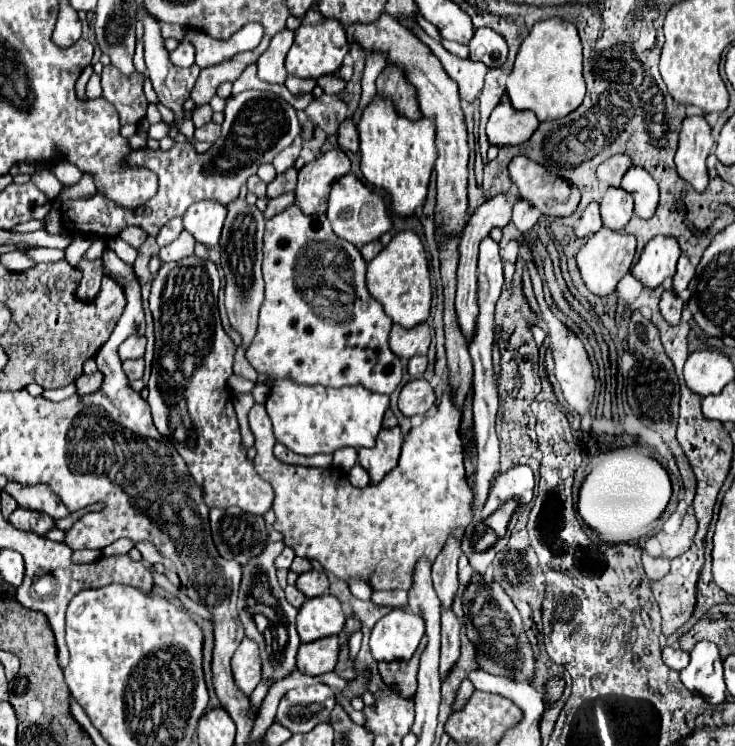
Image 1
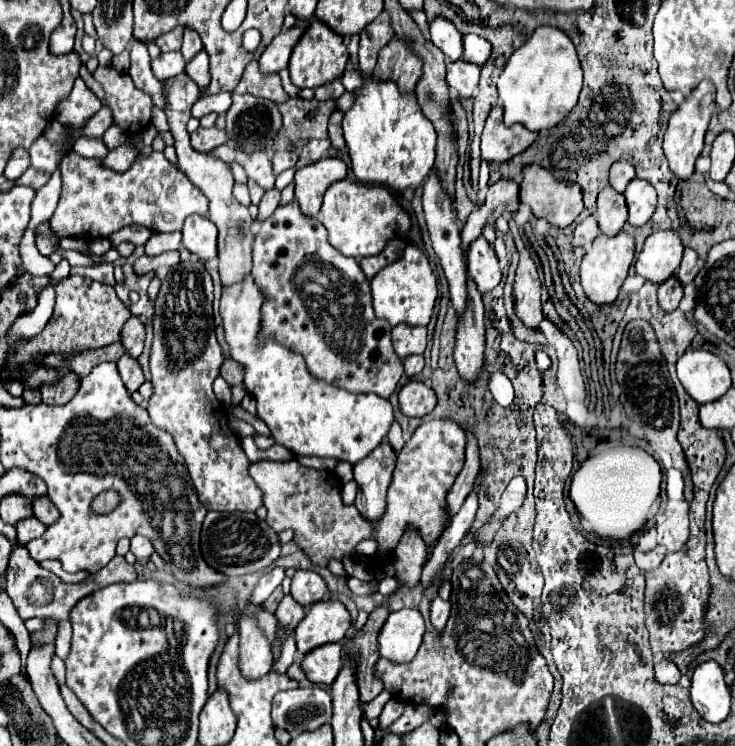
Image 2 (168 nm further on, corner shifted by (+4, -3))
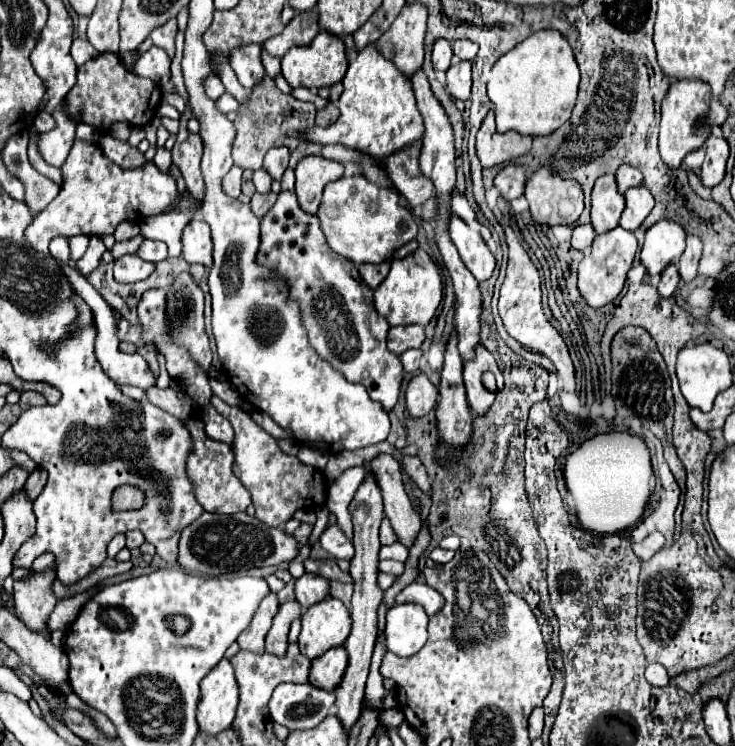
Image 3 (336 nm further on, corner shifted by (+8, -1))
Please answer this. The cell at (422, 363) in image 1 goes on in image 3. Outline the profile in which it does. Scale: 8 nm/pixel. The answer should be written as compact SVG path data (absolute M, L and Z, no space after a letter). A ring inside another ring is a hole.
M409 349L401 355L401 363L407 373L415 373L421 367L421 349Z

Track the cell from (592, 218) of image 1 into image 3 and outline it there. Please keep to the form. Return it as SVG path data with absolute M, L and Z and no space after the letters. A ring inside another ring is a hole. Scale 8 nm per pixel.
M577 225L577 227L573 229L571 245L573 245L575 249L579 249L579 251L585 251L585 249L591 247L595 235L597 235L597 233L595 233L593 225Z

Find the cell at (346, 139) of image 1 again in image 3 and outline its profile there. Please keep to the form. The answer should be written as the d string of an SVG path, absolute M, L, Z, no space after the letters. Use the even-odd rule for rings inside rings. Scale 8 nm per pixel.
M327 103L323 109L317 109L317 119L315 123L319 127L329 127L331 123L335 123L339 119L339 109L335 103Z

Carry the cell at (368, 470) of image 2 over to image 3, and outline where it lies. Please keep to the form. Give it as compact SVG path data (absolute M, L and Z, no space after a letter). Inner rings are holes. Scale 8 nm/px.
M367 473L365 481L359 487L349 509L353 515L353 547L355 547L355 555L351 559L351 571L349 571L349 575L353 577L353 585L355 585L355 593L353 593L353 601L351 601L353 627L351 627L351 633L349 633L345 645L343 645L349 653L347 673L345 673L343 681L339 683L339 687L335 689L335 697L337 697L335 699L335 713L341 719L341 723L345 725L345 729L351 729L355 725L355 721L359 719L359 713L361 713L371 653L373 653L373 645L377 639L377 609L379 609L381 599L383 599L383 591L377 585L377 573L379 573L377 563L379 563L379 549L381 549L379 525L383 519L383 501L381 501L379 487L375 485L375 479L371 479L371 473Z

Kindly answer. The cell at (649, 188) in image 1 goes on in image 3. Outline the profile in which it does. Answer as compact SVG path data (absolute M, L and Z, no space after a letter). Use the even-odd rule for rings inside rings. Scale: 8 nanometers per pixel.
M643 185L635 187L635 189L629 189L625 193L625 201L627 201L627 207L621 215L619 225L627 231L635 231L637 227L641 227L645 217L651 213L655 201L653 201L653 195L649 193L649 189L643 187Z

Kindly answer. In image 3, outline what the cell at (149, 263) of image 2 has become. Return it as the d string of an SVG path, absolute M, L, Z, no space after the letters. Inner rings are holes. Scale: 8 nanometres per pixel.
M123 255L115 259L113 277L117 283L137 283L147 279L153 273L155 265L149 265L147 261L139 259L137 255Z

